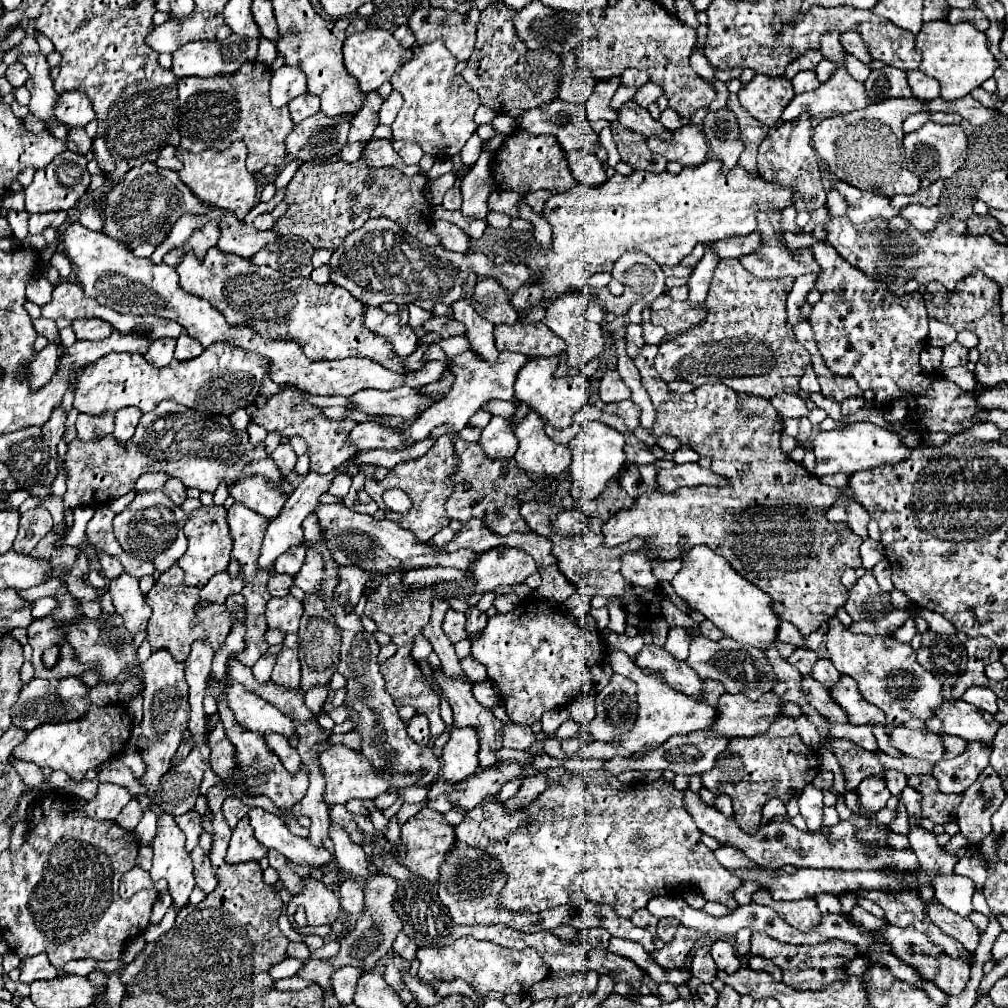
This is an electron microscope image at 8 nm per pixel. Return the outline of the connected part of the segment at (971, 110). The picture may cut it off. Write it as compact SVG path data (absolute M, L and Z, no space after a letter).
M971 95L961 97L957 101L943 101L943 97L937 97L935 101L929 101L929 113L935 113L935 111L959 113L971 125L985 125L987 121L991 121L993 117L999 115L997 109L989 109L989 107L981 105Z

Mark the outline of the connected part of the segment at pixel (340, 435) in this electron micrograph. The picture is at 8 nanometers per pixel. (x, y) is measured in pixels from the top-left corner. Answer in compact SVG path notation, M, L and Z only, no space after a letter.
M293 388L287 391L281 391L273 397L269 397L267 405L263 409L257 409L251 415L251 421L257 425L263 425L267 431L279 431L283 437L293 437L293 435L301 435L307 445L309 445L309 455L311 455L311 465L309 471L315 471L319 475L327 475L333 469L337 469L339 465L345 463L347 457L351 457L357 449L353 449L353 445L349 445L347 437L349 431L353 429L353 425L357 425L355 421L329 421L325 419L317 407L309 405L303 399L302 391Z

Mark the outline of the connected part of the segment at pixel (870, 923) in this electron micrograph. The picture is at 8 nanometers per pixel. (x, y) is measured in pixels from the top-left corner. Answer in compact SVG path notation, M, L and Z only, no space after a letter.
M858 905L853 908L851 915L856 922L864 926L867 930L877 930L888 923L886 919L877 918Z

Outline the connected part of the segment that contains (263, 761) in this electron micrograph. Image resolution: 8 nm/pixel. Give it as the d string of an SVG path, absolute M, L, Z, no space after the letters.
M221 701L219 703L219 717L225 725L225 733L229 737L229 741L235 745L235 751L237 751L237 767L239 767L239 775L231 781L225 781L225 783L243 783L247 789L249 795L267 795L277 807L293 807L297 805L305 793L307 793L307 787L309 787L309 773L307 773L307 767L301 765L301 769L293 775L289 773L281 761L277 761L277 757L273 757L273 753L269 753L269 749L265 749L265 741L259 733L253 733L253 731L247 731L247 729L241 729L231 713L231 709L227 709L227 705Z

